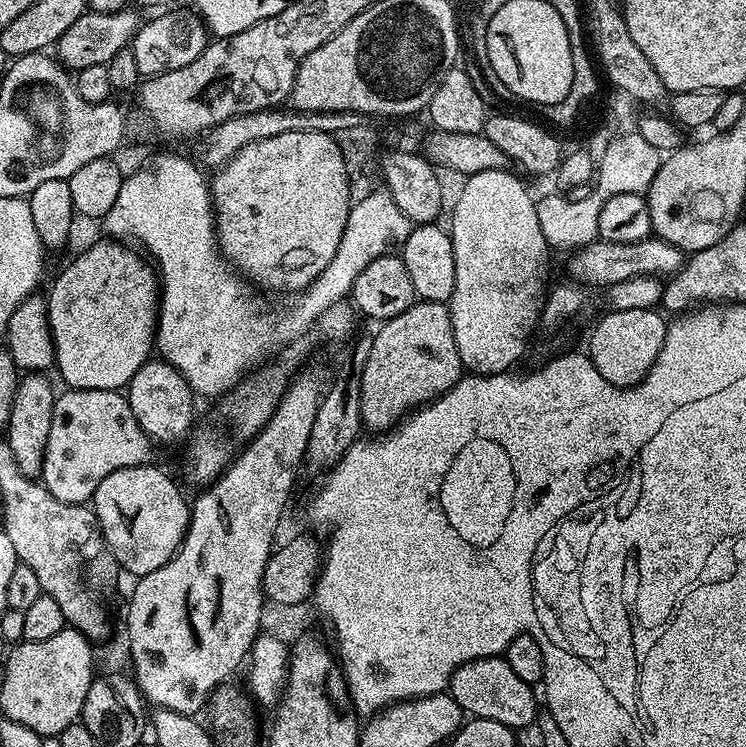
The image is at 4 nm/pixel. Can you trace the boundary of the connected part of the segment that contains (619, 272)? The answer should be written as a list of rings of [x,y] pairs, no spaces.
[[[655,234],[647,236],[642,242],[610,242],[596,239],[580,248],[573,256],[576,257],[572,260],[571,279],[586,286],[589,286],[588,284],[607,286],[626,282],[626,278],[638,278],[639,276],[671,278],[686,263],[685,253],[681,252],[678,246],[661,240]]]

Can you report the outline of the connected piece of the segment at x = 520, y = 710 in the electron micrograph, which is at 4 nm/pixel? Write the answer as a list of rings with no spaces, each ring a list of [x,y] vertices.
[[[487,656],[481,660],[471,660],[460,664],[448,683],[447,691],[458,702],[465,714],[472,718],[490,718],[502,722],[513,730],[528,728],[537,723],[538,707],[533,685],[522,682],[514,670],[510,670],[507,659],[500,656]]]

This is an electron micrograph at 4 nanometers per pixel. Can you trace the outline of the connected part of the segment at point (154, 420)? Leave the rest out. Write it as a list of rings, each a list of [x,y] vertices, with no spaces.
[[[149,358],[140,367],[138,374],[126,385],[126,395],[130,410],[134,410],[134,418],[138,418],[138,426],[142,426],[149,441],[165,440],[172,444],[175,440],[183,441],[193,431],[192,415],[196,412],[196,404],[192,401],[192,388],[184,375],[162,358]]]

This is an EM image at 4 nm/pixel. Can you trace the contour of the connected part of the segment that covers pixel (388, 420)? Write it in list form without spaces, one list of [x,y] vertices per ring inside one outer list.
[[[420,300],[409,306],[406,310],[402,310],[402,314],[398,314],[394,318],[383,321],[377,328],[380,329],[378,329],[377,332],[374,332],[374,335],[372,336],[370,354],[366,358],[366,366],[362,370],[362,418],[367,427],[380,428],[379,430],[391,430],[413,410],[429,404],[431,400],[436,400],[443,392],[449,392],[452,387],[460,381],[461,376],[465,375],[466,369],[462,362],[462,358],[458,354],[458,342],[454,342],[452,313],[447,303],[439,304],[438,302],[430,302],[429,300]]]

